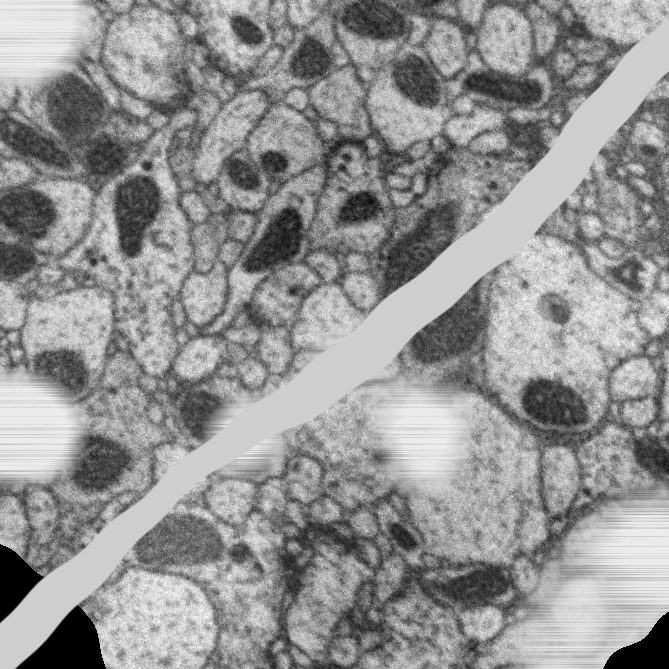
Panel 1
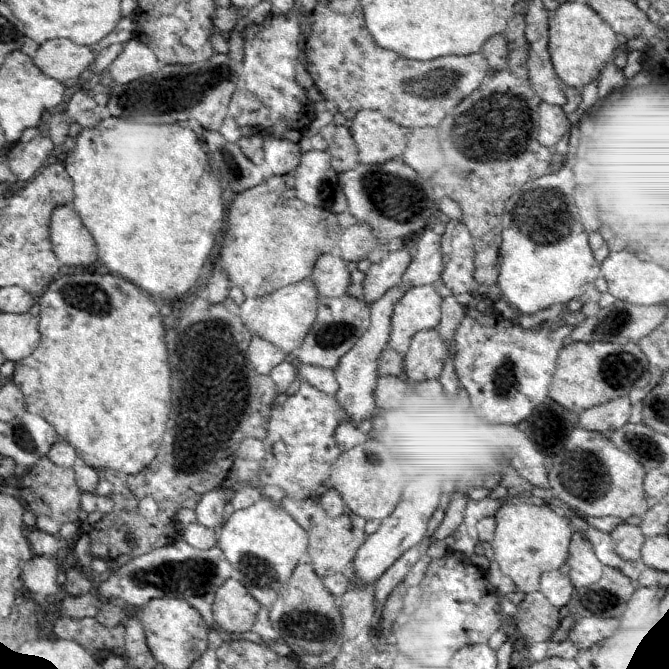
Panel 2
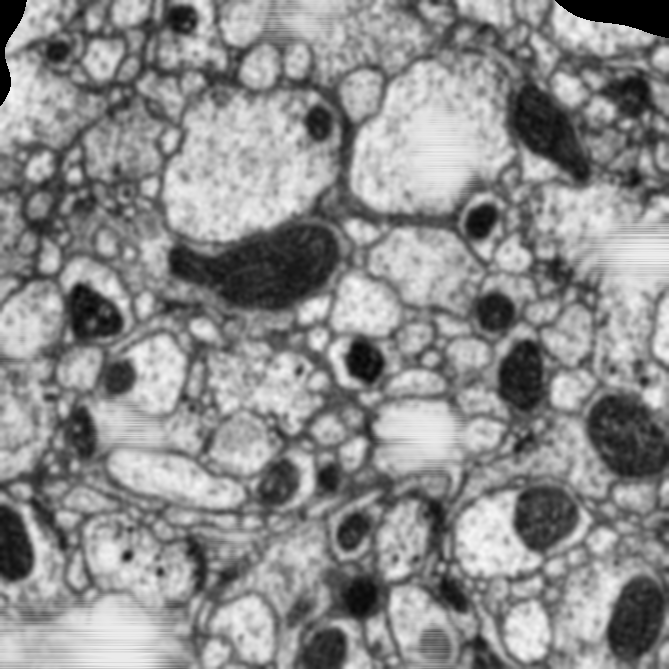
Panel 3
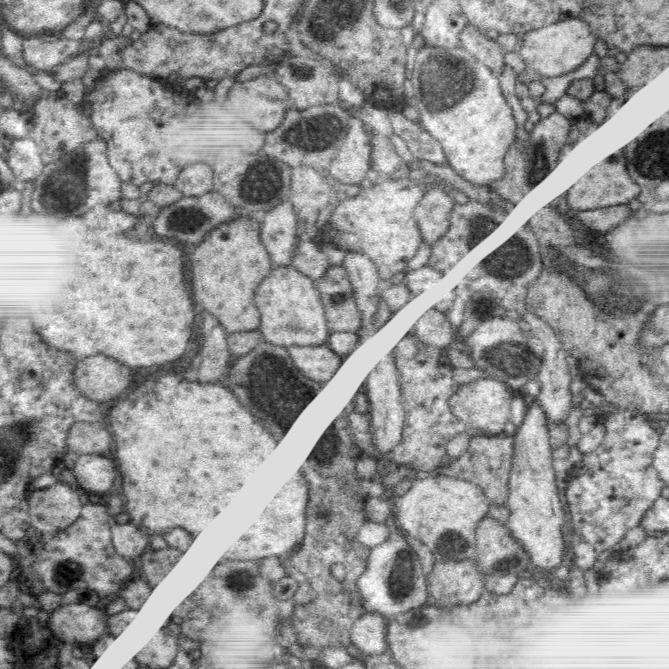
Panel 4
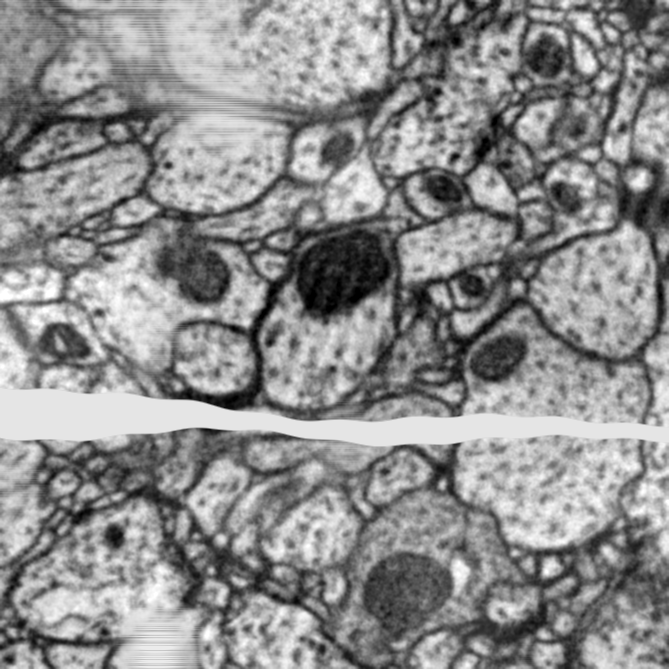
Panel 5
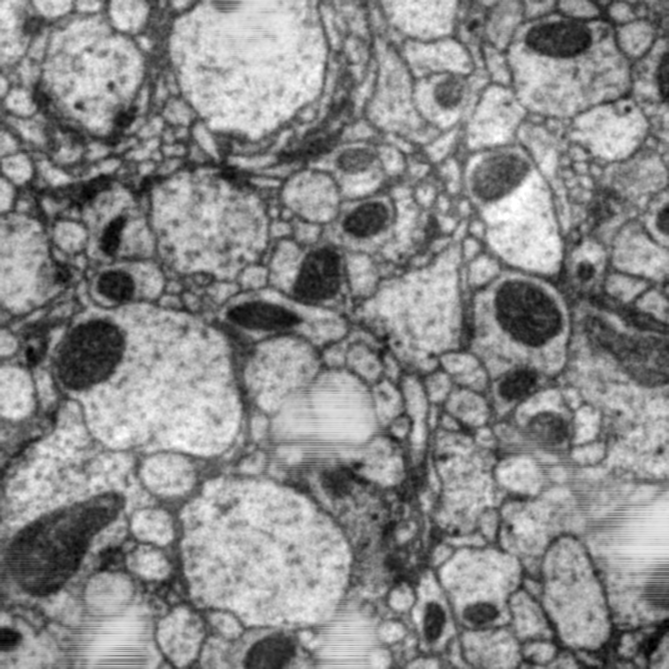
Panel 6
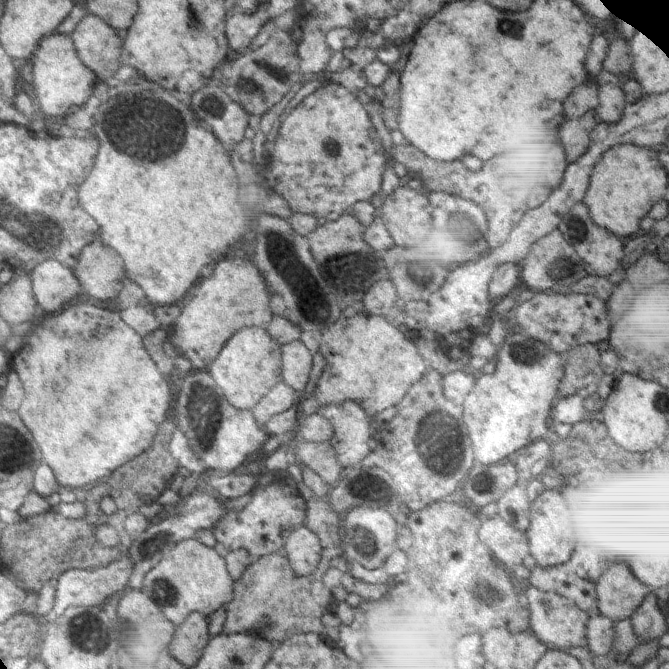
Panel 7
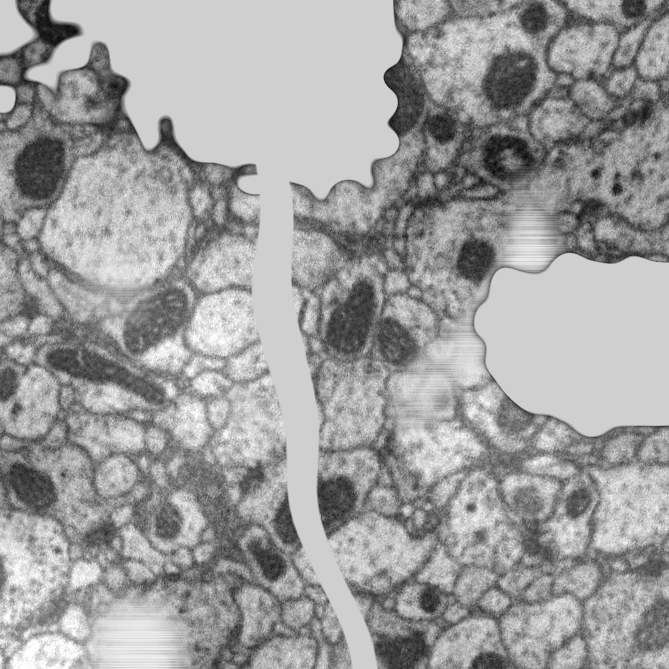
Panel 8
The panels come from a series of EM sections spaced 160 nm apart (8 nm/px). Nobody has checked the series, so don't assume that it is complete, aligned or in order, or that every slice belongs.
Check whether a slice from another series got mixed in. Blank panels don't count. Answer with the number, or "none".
5

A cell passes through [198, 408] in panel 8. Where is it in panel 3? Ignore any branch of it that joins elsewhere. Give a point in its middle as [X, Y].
[328, 430]

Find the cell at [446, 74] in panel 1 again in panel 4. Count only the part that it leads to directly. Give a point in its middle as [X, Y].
[452, 583]

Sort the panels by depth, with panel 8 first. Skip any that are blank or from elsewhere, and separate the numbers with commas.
8, 7, 6, 4, 3, 2, 1

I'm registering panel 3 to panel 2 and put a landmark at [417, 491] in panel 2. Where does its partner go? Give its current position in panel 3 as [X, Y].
[260, 488]

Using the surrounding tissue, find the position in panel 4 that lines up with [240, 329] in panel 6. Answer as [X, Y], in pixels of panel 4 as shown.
[195, 241]

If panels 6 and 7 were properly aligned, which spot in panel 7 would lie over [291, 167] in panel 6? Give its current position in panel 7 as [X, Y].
[416, 170]

